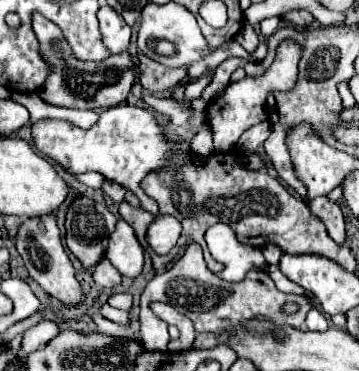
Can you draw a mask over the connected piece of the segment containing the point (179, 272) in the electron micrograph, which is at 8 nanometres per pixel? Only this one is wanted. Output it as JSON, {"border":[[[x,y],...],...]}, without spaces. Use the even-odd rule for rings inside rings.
{"border":[[[191,242],[187,246],[185,254],[169,270],[157,274],[147,284],[147,288],[141,294],[141,316],[139,316],[141,340],[145,344],[145,350],[149,350],[149,352],[163,352],[163,350],[167,350],[165,348],[167,344],[165,344],[165,338],[161,334],[157,334],[157,336],[143,336],[143,310],[147,310],[149,302],[153,302],[153,300],[167,302],[167,304],[175,306],[181,314],[185,314],[187,318],[193,320],[197,332],[217,332],[217,330],[223,330],[221,322],[225,318],[229,318],[235,324],[243,324],[243,322],[251,320],[257,314],[273,318],[273,322],[279,324],[279,326],[301,328],[303,322],[305,322],[305,316],[307,316],[307,312],[311,308],[311,302],[307,302],[303,296],[279,292],[275,288],[275,284],[271,282],[271,278],[267,276],[267,272],[261,272],[261,270],[251,270],[245,276],[245,280],[241,280],[237,284],[221,280],[217,274],[213,274],[207,268],[207,264],[203,260],[203,254],[201,254],[201,246],[195,244],[195,242]],[[289,302],[299,306],[297,312],[293,312],[293,314],[283,312],[285,304],[289,304]]]}

